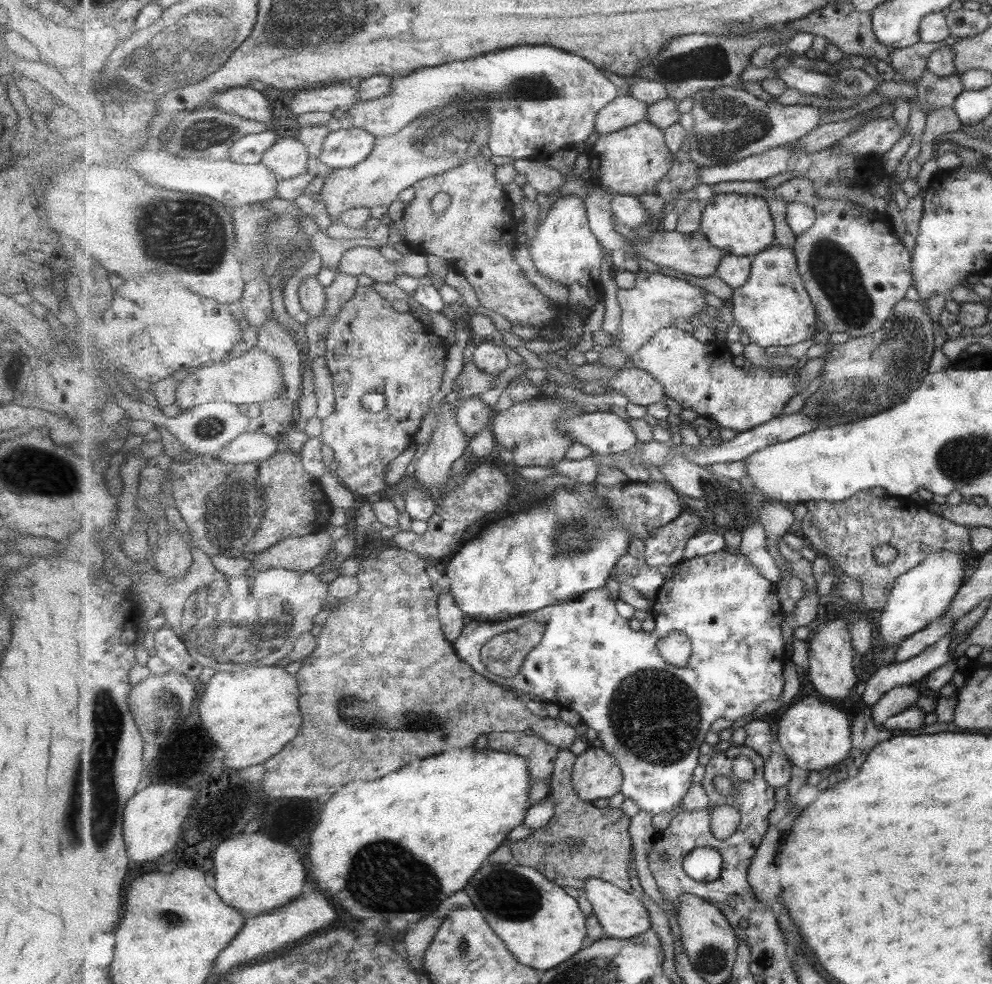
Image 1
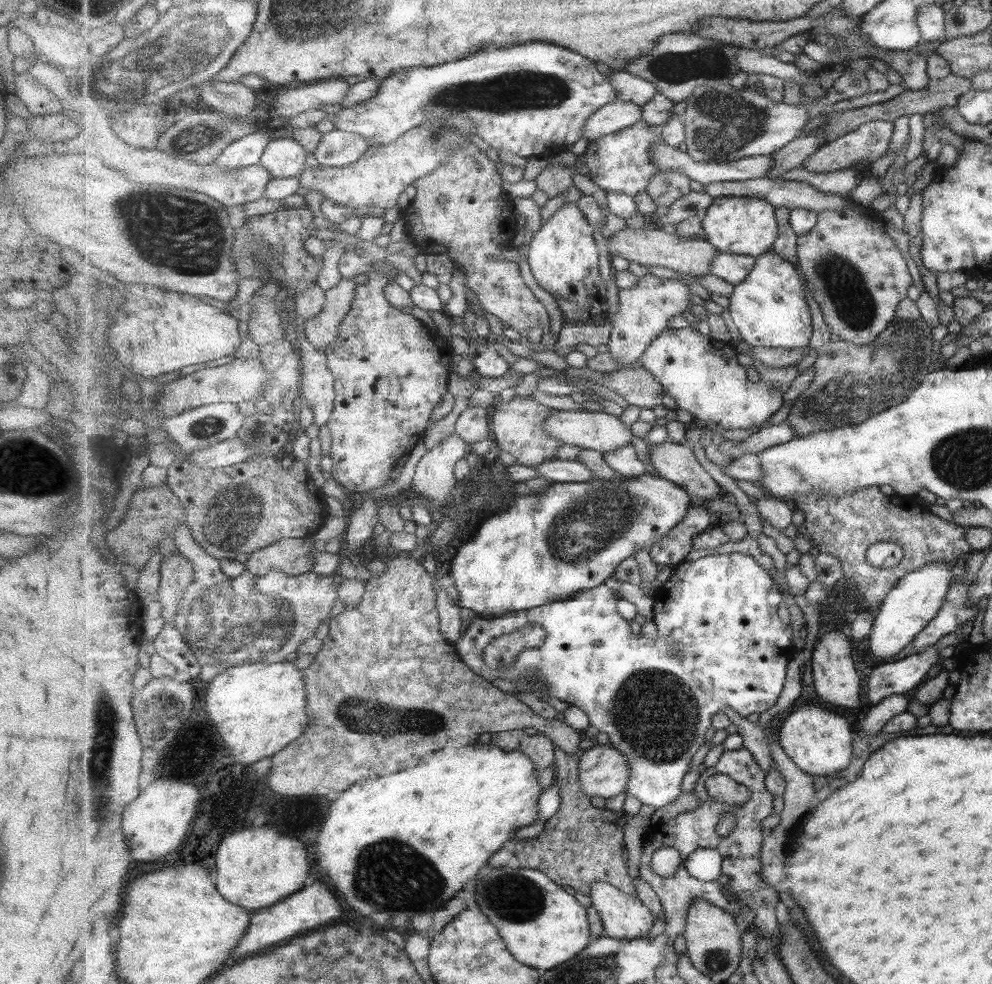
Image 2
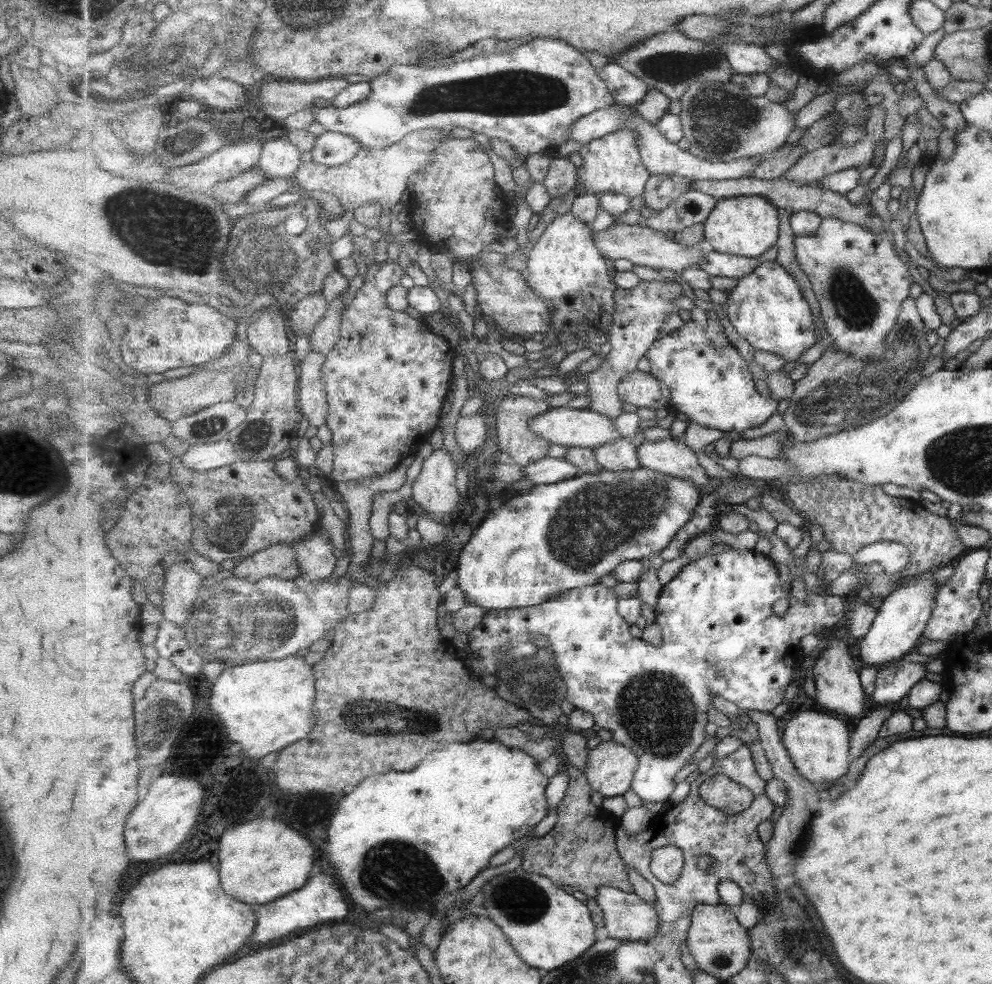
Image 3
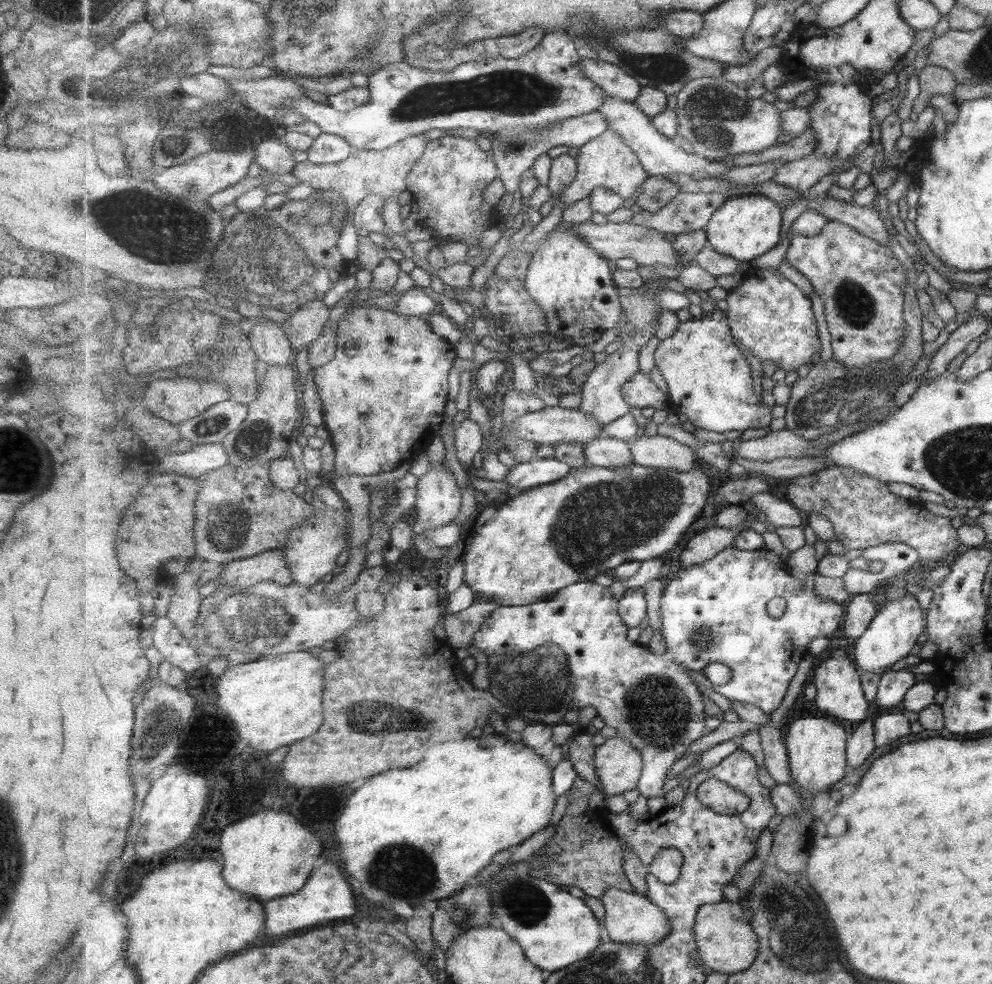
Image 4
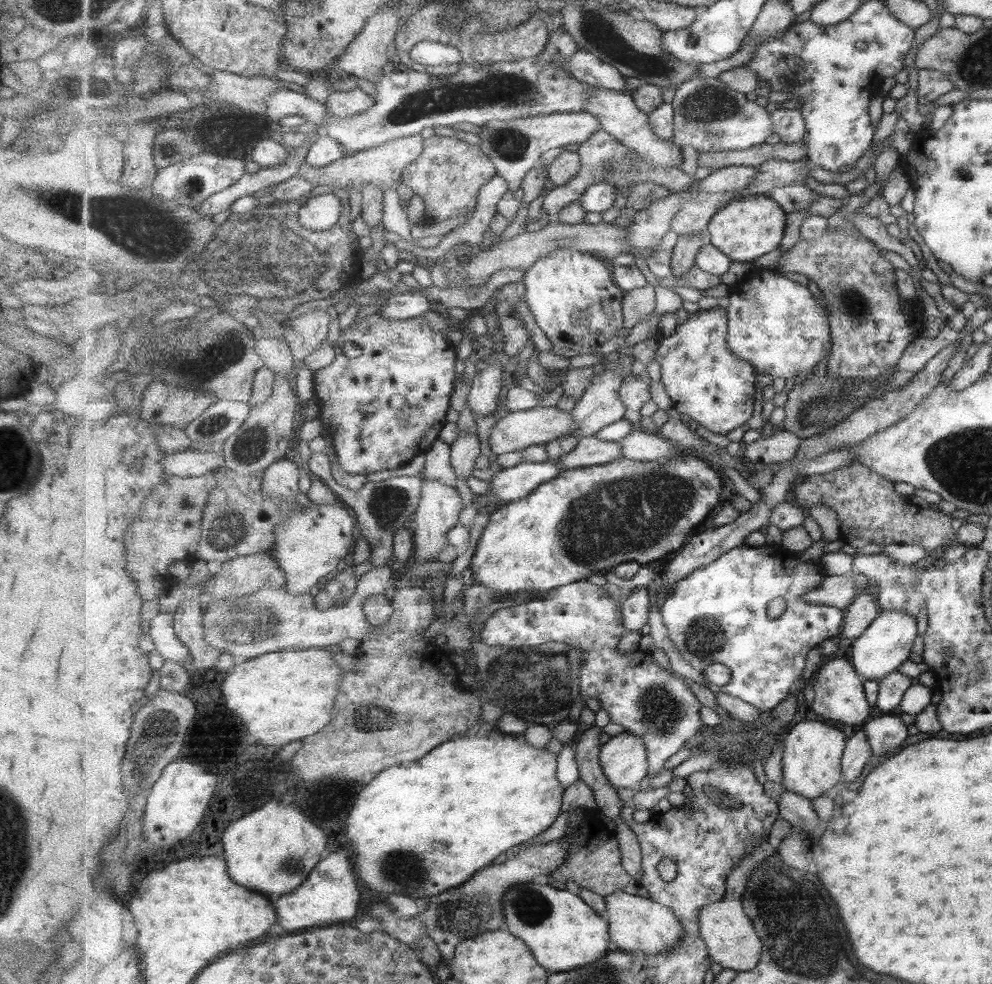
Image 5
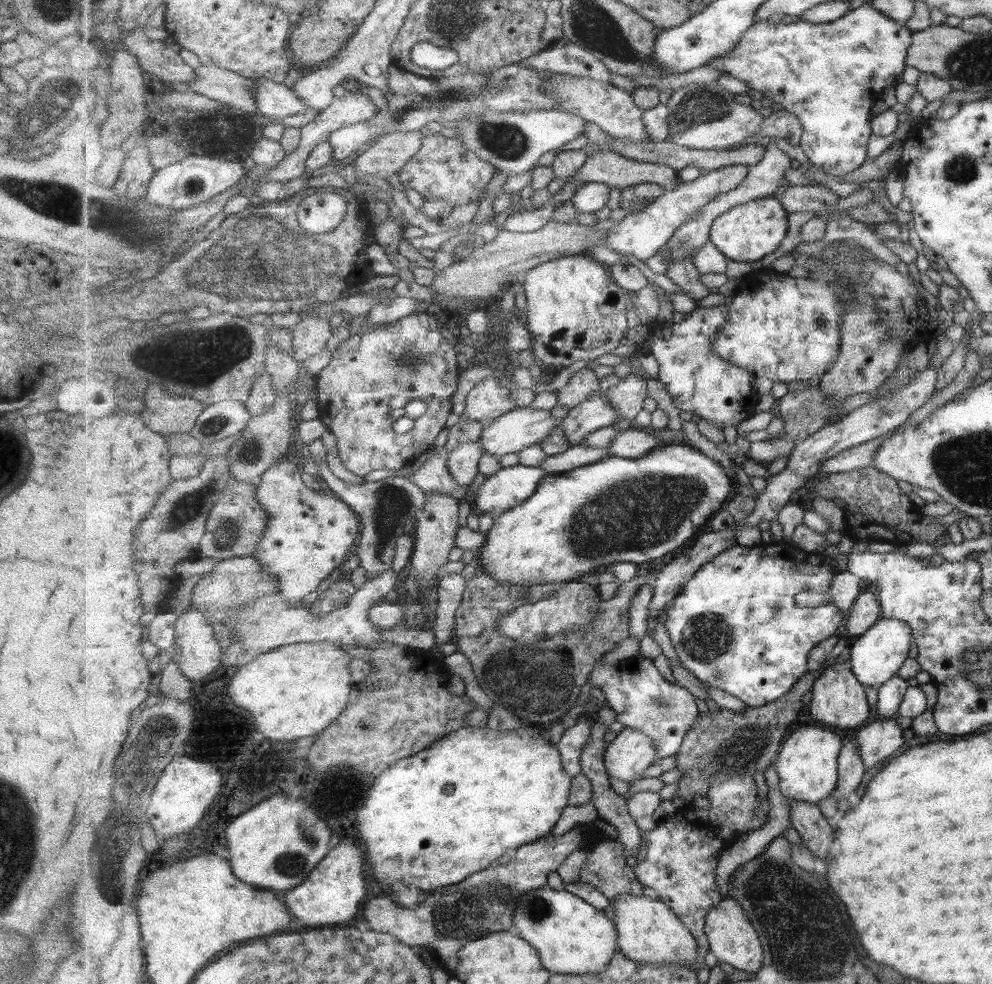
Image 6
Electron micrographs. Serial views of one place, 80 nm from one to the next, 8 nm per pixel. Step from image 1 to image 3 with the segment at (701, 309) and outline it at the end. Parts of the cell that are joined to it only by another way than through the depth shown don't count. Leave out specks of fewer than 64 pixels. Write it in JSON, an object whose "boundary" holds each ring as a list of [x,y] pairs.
{"boundary":[[[641,280],[639,286],[632,289],[617,287],[616,311],[609,338],[612,349],[604,357],[603,364],[586,377],[589,400],[587,408],[608,416],[611,420],[617,420],[624,413],[619,384],[628,374],[637,371],[639,360],[653,346],[653,342],[661,338],[663,335],[661,328],[667,316],[671,312],[677,312],[676,298],[681,295],[683,288],[677,283],[667,283],[667,281]]]}

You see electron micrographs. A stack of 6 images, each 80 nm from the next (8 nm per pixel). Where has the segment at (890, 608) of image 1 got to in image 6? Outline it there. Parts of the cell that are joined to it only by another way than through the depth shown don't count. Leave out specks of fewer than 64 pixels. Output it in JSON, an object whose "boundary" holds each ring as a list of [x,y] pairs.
{"boundary":[[[882,617],[875,626],[872,626],[850,646],[850,664],[853,673],[865,686],[879,688],[885,684],[886,680],[896,676],[903,660],[907,658],[911,641],[912,633],[908,624],[894,618]]]}

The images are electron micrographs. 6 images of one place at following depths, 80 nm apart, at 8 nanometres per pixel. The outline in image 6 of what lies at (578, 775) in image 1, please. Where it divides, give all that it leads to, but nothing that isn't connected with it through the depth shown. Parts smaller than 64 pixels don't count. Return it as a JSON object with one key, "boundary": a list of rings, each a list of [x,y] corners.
{"boundary":[[[625,726],[608,746],[605,762],[607,770],[612,776],[631,784],[643,777],[646,768],[653,766],[660,759],[660,748],[656,742],[642,730]]]}

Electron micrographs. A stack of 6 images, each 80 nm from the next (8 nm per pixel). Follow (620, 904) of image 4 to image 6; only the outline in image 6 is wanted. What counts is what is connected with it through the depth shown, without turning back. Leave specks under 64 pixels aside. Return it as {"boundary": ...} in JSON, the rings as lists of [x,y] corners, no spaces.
{"boundary":[[[623,894],[611,906],[613,908],[611,916],[613,916],[620,934],[619,951],[627,958],[644,964],[688,964],[688,966],[692,966],[698,962],[698,958],[700,958],[700,942],[668,904],[663,901],[653,900],[647,895]]]}

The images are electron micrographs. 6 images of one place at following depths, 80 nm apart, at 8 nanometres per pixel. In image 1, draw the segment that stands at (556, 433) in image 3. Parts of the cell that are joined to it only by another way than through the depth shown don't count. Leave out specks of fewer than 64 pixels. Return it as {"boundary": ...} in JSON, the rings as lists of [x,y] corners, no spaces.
{"boundary":[[[594,411],[561,419],[559,429],[596,454],[627,453],[639,442],[629,422],[611,411]]]}

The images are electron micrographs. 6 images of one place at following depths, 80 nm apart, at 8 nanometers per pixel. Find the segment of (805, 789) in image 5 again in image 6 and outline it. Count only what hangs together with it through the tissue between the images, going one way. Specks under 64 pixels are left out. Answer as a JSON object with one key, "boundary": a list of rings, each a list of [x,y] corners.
{"boundary":[[[822,724],[803,725],[785,741],[774,765],[780,778],[781,792],[790,799],[819,803],[829,798],[839,782],[839,760],[843,740],[832,728]]]}

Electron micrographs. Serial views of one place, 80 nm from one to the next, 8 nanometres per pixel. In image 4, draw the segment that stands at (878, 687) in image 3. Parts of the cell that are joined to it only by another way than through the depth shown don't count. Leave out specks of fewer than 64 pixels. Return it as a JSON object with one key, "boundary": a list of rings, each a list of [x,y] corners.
{"boundary":[[[902,669],[897,672],[886,671],[885,675],[879,680],[879,687],[875,702],[881,708],[895,708],[900,705],[904,692],[907,692],[911,685],[915,684],[915,675],[907,669]]]}

